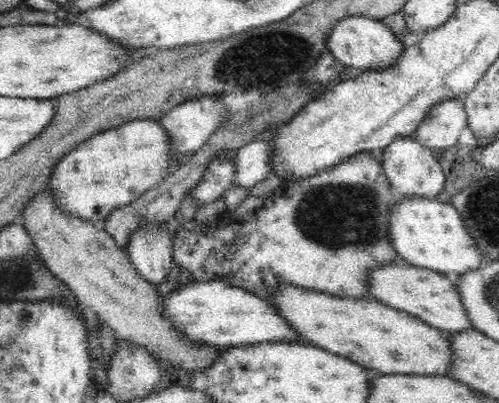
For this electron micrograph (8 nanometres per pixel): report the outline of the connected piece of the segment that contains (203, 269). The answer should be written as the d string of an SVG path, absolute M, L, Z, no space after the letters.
M363 152L363 153L357 153L357 155L353 155L353 157L349 157L349 159L345 159L345 161L341 161L341 163L337 163L337 165L333 165L333 167L329 167L329 169L324 169L323 171L320 171L320 173L317 173L317 175L313 175L313 178L309 177L308 179L299 179L295 181L287 181L284 180L282 185L275 190L273 195L269 195L269 197L257 197L256 195L247 195L244 201L242 201L238 207L235 210L229 210L227 209L223 214L219 215L217 219L216 225L206 225L201 223L203 226L208 227L207 231L194 231L194 230L185 230L183 228L179 228L177 226L174 226L172 224L172 232L173 232L173 245L172 245L172 256L173 256L173 263L175 265L175 269L180 270L181 273L187 269L187 273L193 273L193 277L195 279L199 279L199 282L208 282L208 281L223 281L225 283L233 284L233 286L241 287L247 291L253 292L253 294L260 294L261 291L268 291L268 293L273 293L273 291L277 291L279 289L279 285L293 285L297 287L302 287L303 289L306 289L307 291L315 290L315 291L323 291L325 293L328 293L331 296L335 297L349 297L349 298L355 298L355 299L363 299L363 297L370 297L369 295L369 278L367 278L367 275L369 275L369 271L371 269L375 269L375 267L381 267L383 265L389 265L389 263L394 263L395 261L405 263L409 267L412 265L409 262L405 262L404 259L401 259L401 256L397 254L397 248L393 246L393 242L391 242L391 238L389 238L389 226L387 226L387 223L389 223L389 215L391 215L391 209L393 209L393 205L395 203L399 203L402 195L397 194L394 189L391 186L391 183L389 182L389 179L386 177L386 174L384 173L384 169L382 166L382 162L377 159L373 158L371 156L370 152Z

